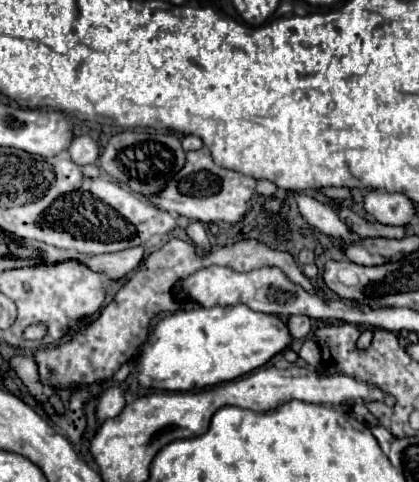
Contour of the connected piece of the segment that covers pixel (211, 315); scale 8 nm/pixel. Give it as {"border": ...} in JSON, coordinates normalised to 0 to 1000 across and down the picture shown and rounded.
{"border":[[[511,635],[425,643],[387,660],[325,739],[325,788],[339,805],[439,813],[573,784],[683,726],[697,701],[659,656],[606,647],[592,635]]]}

